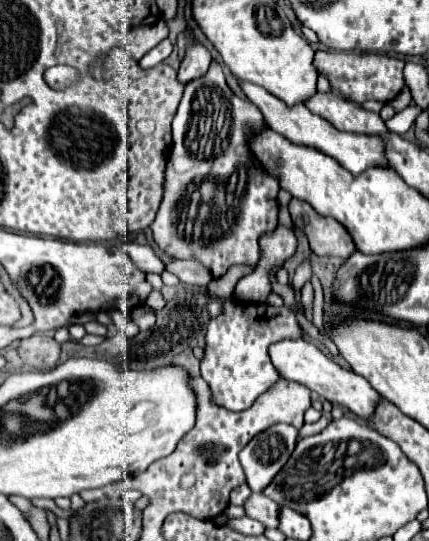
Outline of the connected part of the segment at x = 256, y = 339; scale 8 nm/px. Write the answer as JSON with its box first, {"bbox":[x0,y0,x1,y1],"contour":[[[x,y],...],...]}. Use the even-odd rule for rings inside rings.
{"bbox":[200,300,304,412],"contour":[[[222,300],[222,314],[210,318],[206,324],[206,348],[200,362],[202,378],[210,384],[214,402],[232,412],[248,410],[260,394],[270,390],[282,376],[274,368],[268,348],[278,340],[302,338],[302,326],[298,312],[304,314],[302,302],[296,302],[296,310],[286,306],[276,308],[268,302],[262,304],[238,304]]]}

